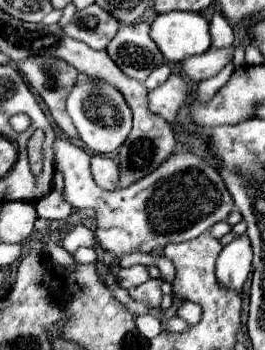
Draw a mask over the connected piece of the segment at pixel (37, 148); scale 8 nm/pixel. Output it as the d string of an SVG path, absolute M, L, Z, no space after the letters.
M37 130L31 140L29 140L29 164L31 164L31 170L35 174L41 172L43 168L43 140L45 140L45 134L41 130Z

